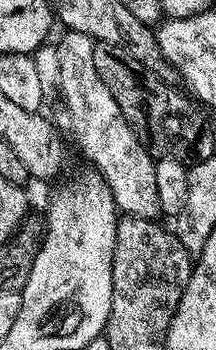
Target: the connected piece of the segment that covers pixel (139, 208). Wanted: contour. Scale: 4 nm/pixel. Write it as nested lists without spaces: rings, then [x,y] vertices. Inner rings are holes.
[[[70,31],[64,34],[59,41],[59,89],[63,92],[67,117],[71,120],[71,129],[75,132],[80,149],[95,164],[92,166],[109,187],[120,214],[158,218],[160,212],[155,179],[156,162],[151,162],[152,154],[145,148],[141,137],[139,142],[134,129],[136,126],[125,119],[117,99],[109,91],[109,87],[105,87],[97,71],[95,38]]]

